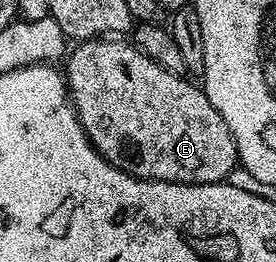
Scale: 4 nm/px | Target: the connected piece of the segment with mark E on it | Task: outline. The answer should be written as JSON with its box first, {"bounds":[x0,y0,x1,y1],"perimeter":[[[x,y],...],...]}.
{"bounds":[64,37,238,183],"perimeter":[[[118,37],[88,39],[79,42],[75,47],[78,48],[75,51],[73,48],[65,60],[65,63],[67,62],[66,67],[64,66],[66,89],[70,92],[70,101],[74,104],[74,112],[78,114],[78,119],[82,123],[83,129],[86,130],[86,136],[89,137],[90,143],[109,163],[136,176],[137,179],[155,179],[161,183],[220,183],[229,176],[230,170],[238,163],[238,150],[224,117],[220,117],[220,113],[216,113],[212,101],[208,101],[205,90],[199,84],[197,87],[196,84],[189,83],[189,78],[165,71],[160,65],[156,65],[156,61],[148,58],[140,48],[135,47],[133,42],[123,41]]]}

